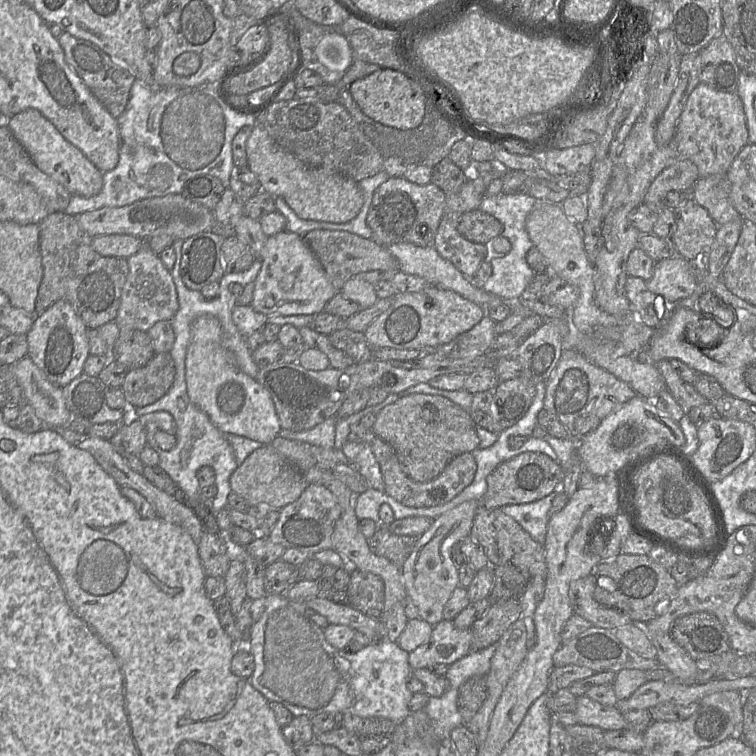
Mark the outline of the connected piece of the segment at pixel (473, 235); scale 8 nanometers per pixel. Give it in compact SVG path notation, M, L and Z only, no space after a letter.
M480 209L463 213L458 220L457 231L466 240L490 245L493 239L501 236L502 224L490 214Z

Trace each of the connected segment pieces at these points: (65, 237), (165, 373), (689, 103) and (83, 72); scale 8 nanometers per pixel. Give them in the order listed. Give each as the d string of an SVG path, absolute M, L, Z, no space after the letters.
M51 213L39 225L43 278L36 299L35 317L57 301L65 300L88 329L115 322L122 288L129 274L127 258L98 254L92 247L93 237L82 229L73 215Z
M170 352L157 353L144 367L127 371L121 386L129 409L155 403L167 394L175 377Z
M700 82L687 98L677 122L674 140L679 157L692 161L698 168L699 177L727 173L734 158L749 143L742 100L736 92L722 92Z
M63 32L58 42L69 66L110 114L118 119L126 108L136 77L126 67L116 63L107 53L88 40L78 39L68 32Z

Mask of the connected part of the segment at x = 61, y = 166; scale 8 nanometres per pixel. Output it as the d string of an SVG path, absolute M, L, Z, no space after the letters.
M29 108L13 115L8 128L35 165L63 185L71 195L91 197L101 191L103 172L98 170L77 147L68 142L40 111Z

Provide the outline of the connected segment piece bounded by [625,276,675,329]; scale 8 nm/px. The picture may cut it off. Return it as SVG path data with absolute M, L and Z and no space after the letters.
M627 276L625 295L639 321L652 329L662 325L675 308L675 303L651 292L646 286L646 281L640 277Z

